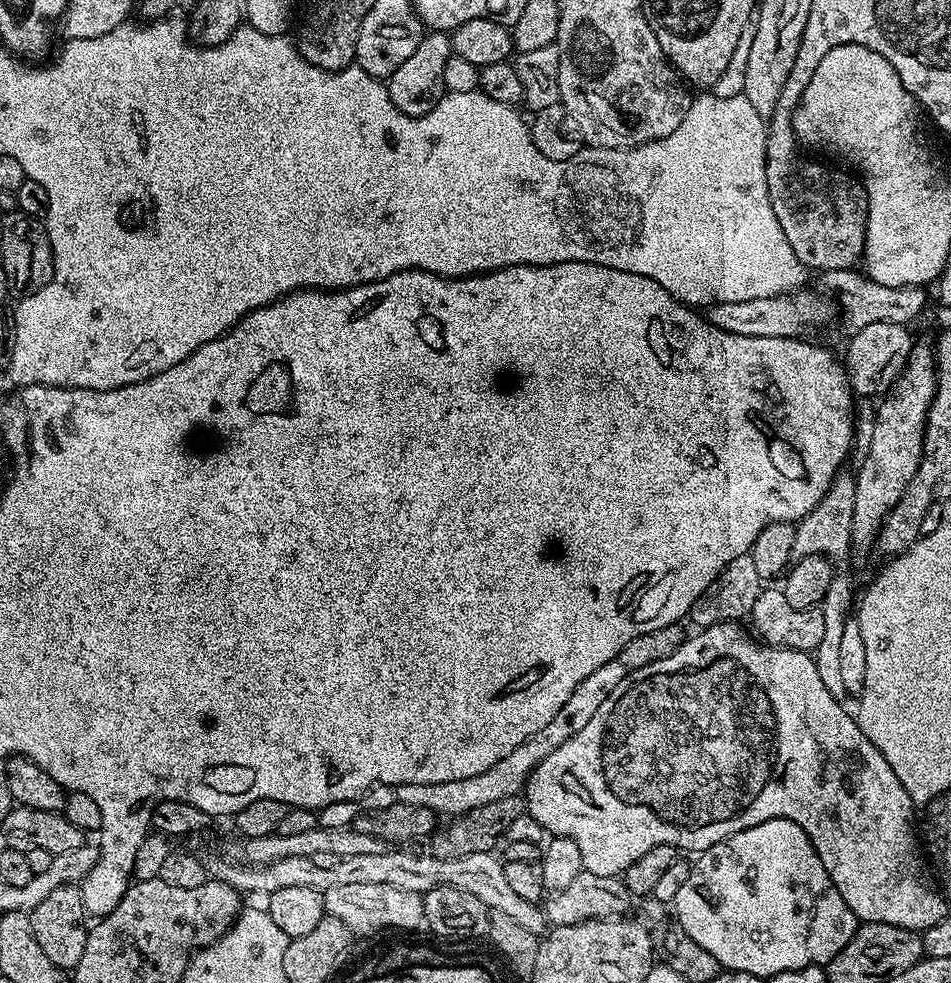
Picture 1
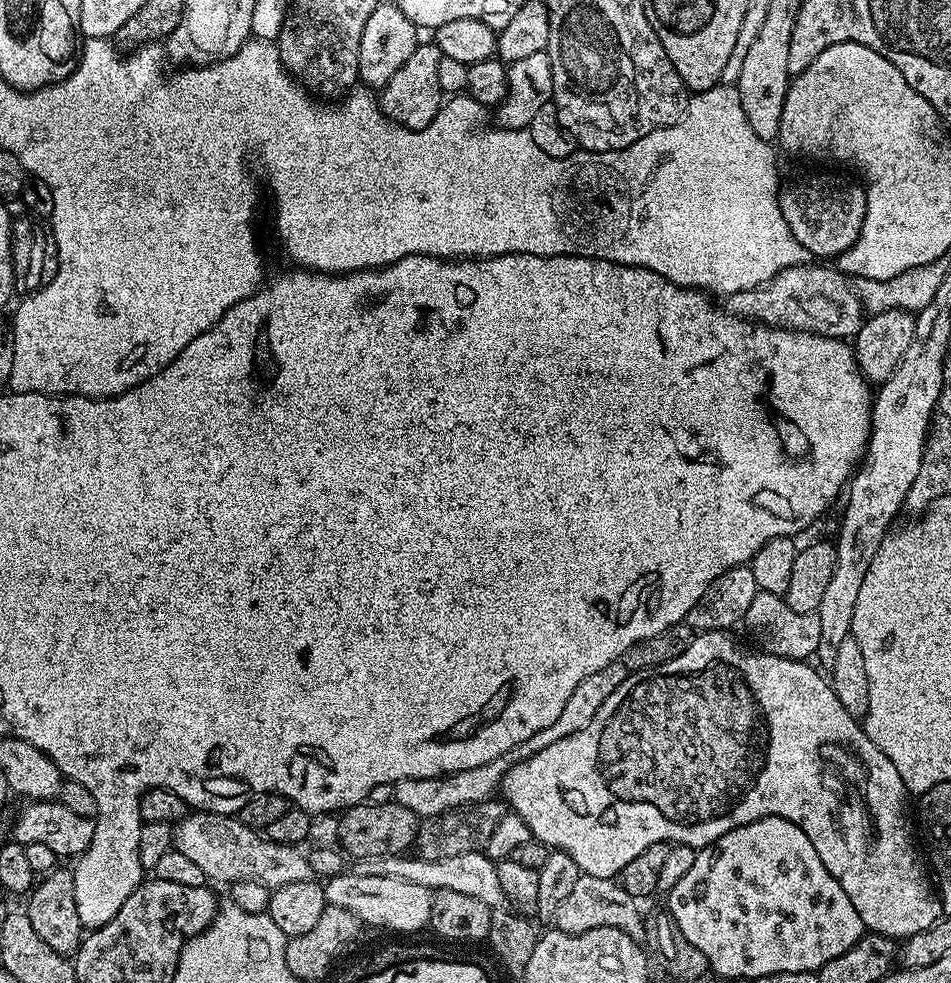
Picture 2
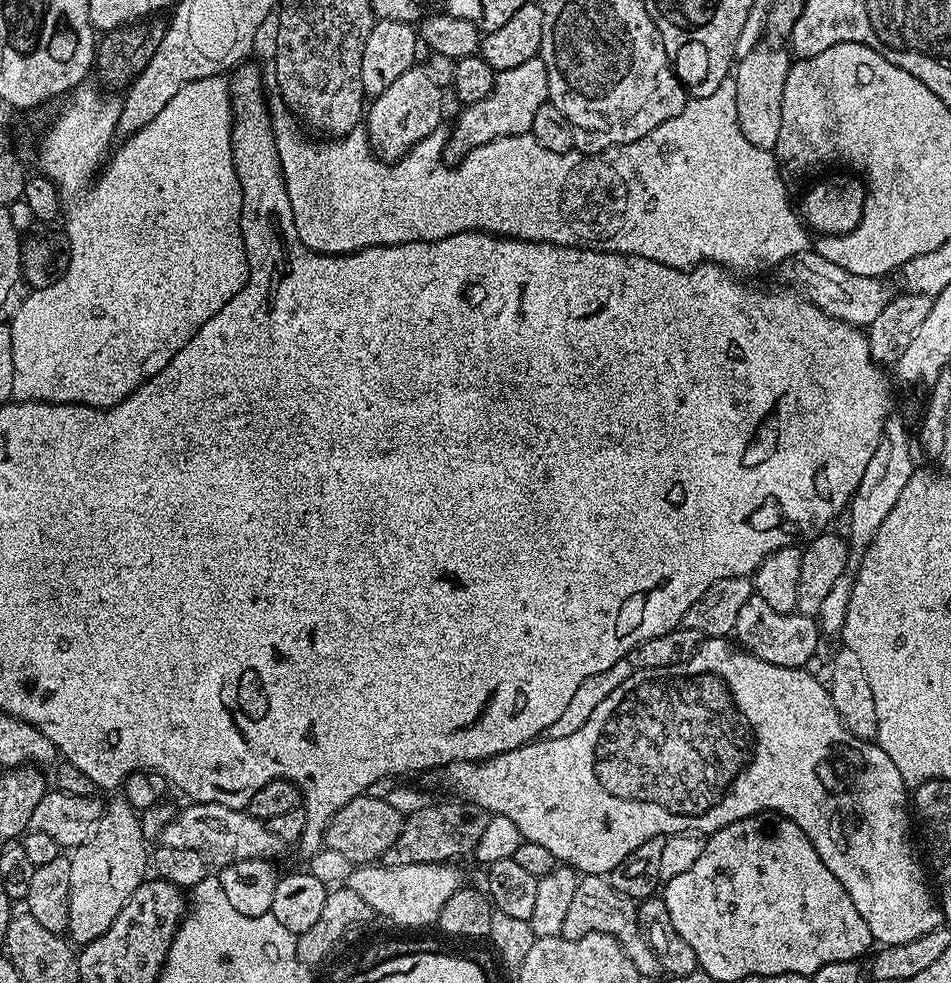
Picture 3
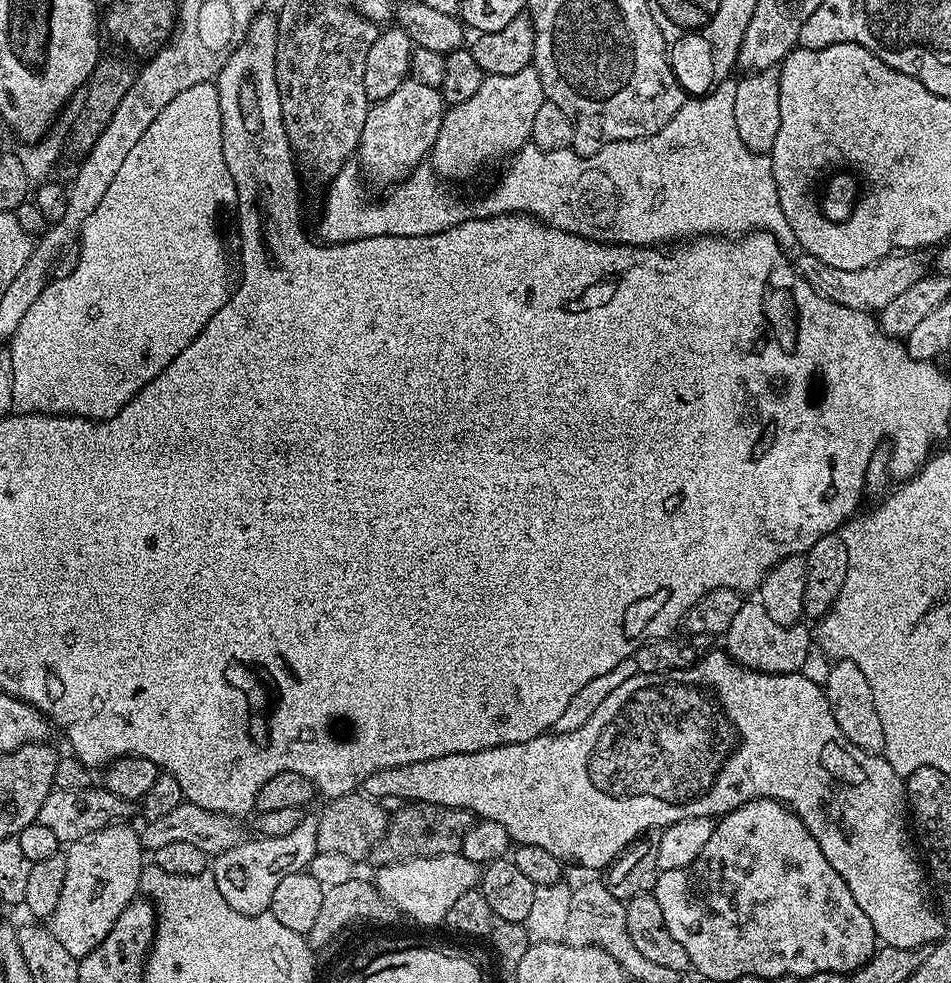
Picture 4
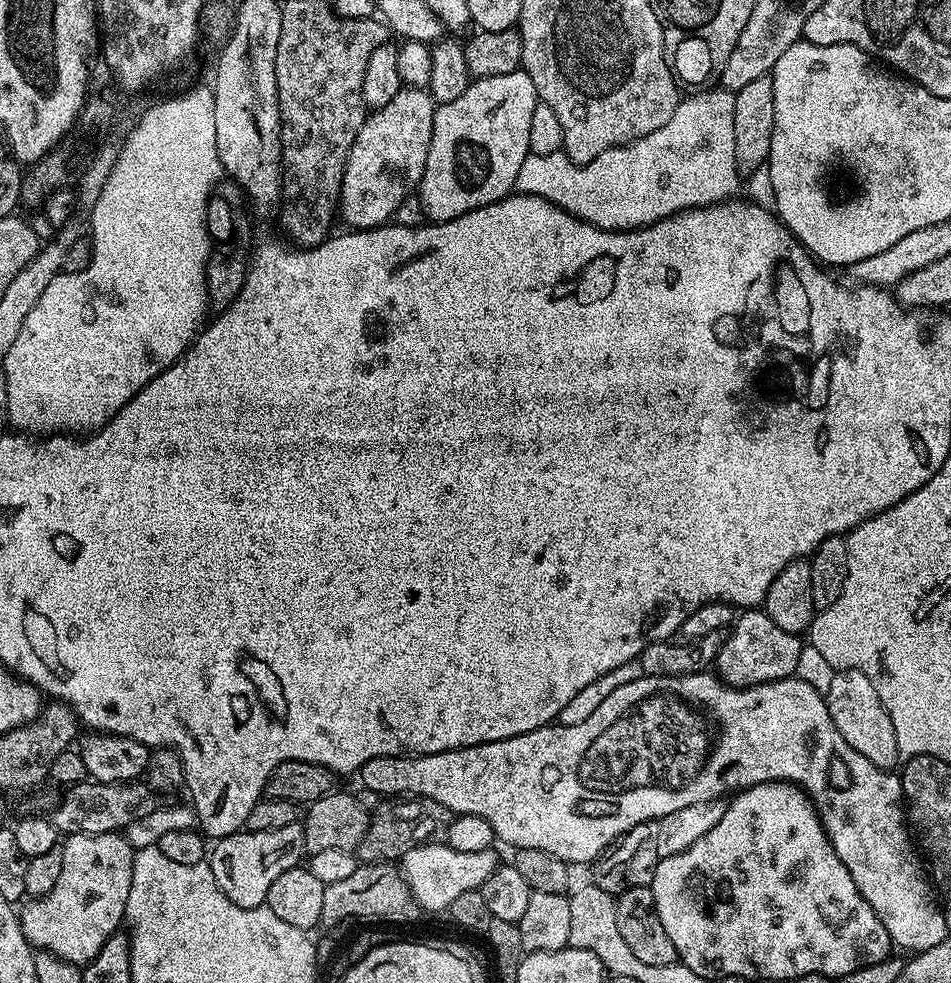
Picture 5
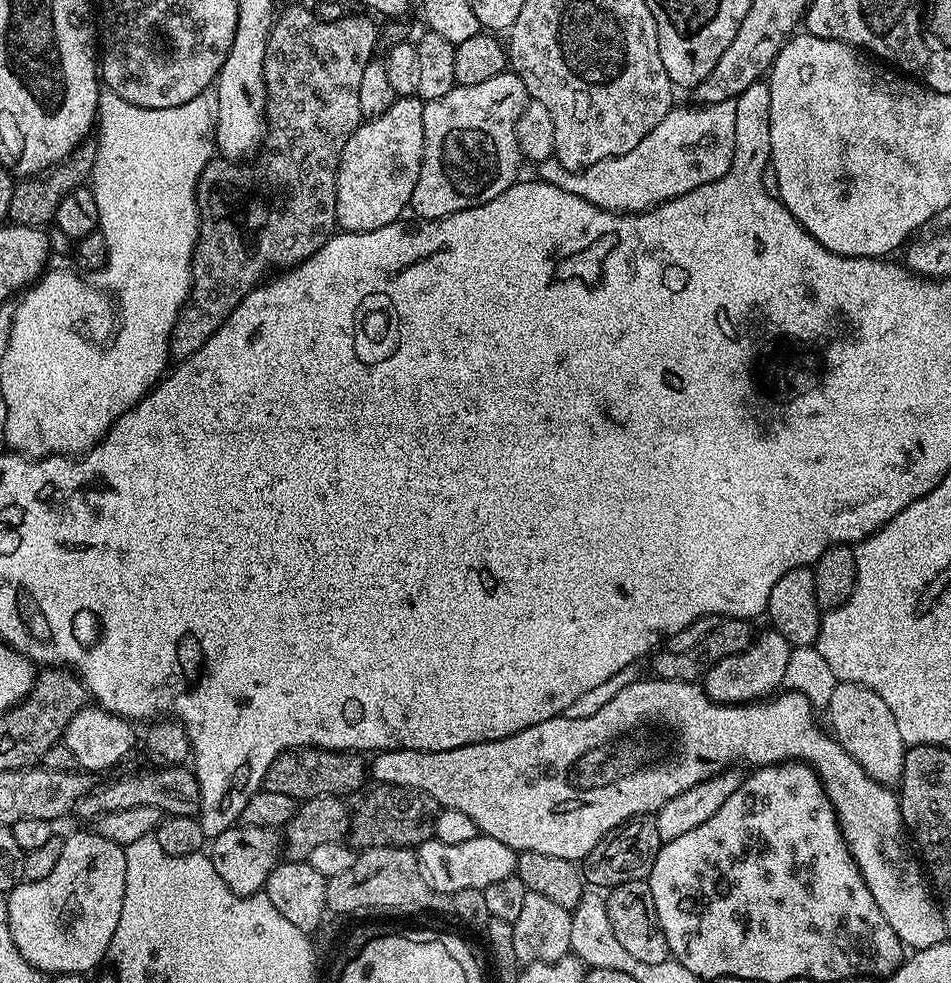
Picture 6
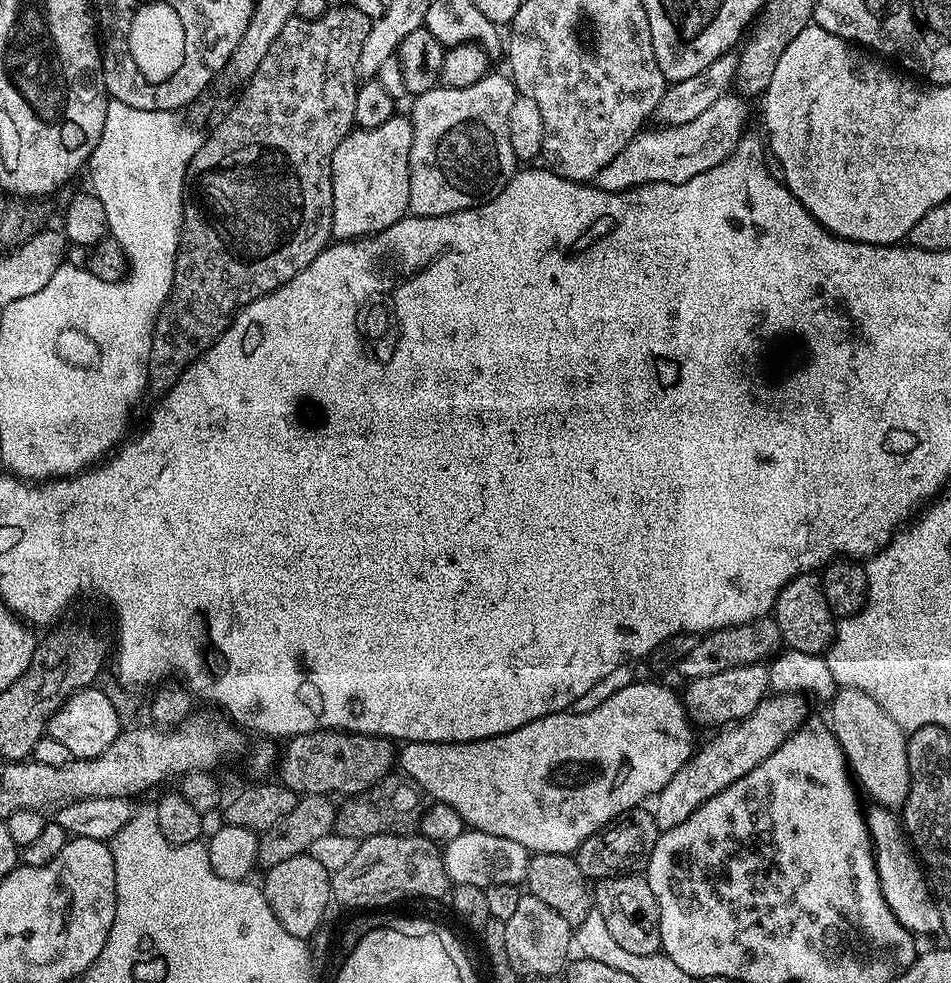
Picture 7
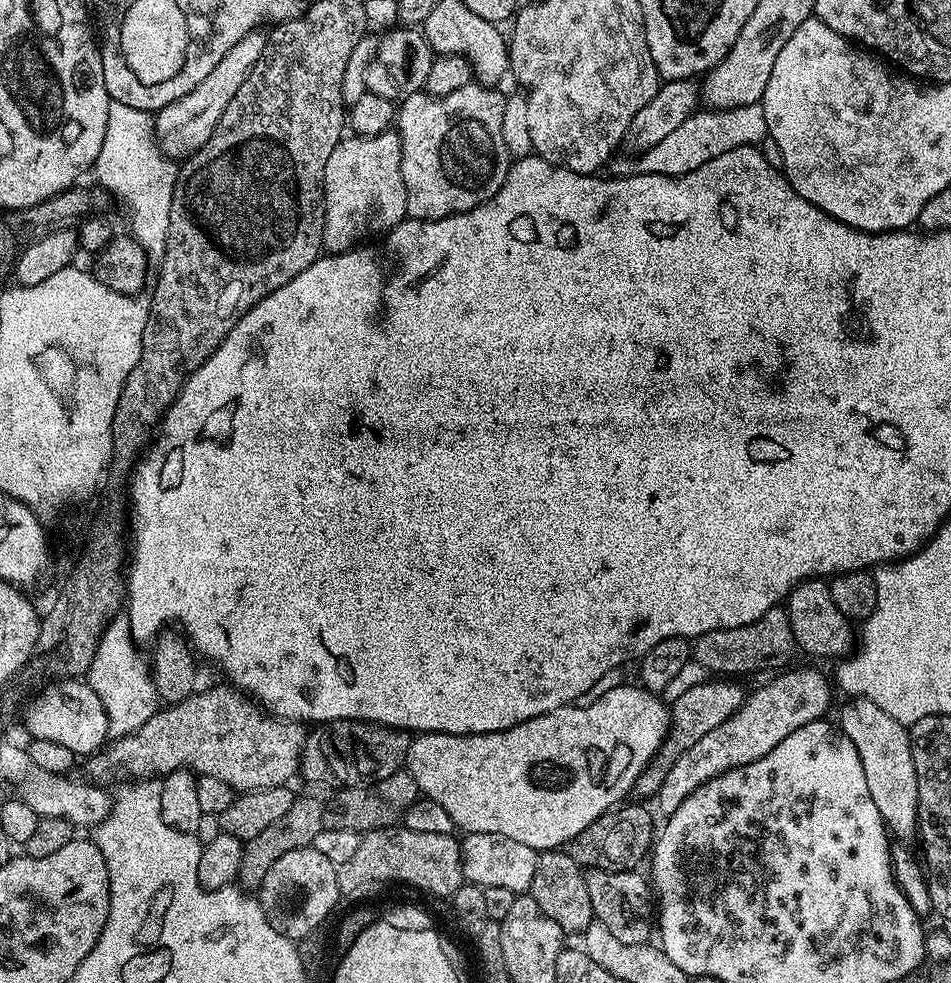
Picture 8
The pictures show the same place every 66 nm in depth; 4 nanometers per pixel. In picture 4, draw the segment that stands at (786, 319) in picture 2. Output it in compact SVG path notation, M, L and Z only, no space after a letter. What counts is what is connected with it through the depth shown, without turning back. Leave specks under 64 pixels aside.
M901 250L862 270L834 270L834 266L826 266L826 262L818 262L818 258L807 254L795 257L794 263L797 272L806 282L810 282L810 286L821 296L859 312L878 314L886 306L890 306L890 301L898 298L898 294L910 290L910 286L914 286L914 282L918 282L921 276L925 275L924 260L920 256L923 255L912 250Z

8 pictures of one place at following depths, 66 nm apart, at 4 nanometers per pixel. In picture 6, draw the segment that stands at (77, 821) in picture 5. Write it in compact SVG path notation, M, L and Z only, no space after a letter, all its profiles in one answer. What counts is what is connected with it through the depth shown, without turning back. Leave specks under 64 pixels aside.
M160 766L156 772L136 772L109 784L97 783L77 802L75 815L92 816L103 814L113 808L154 806L162 814L195 817L200 811L200 787L195 772L184 766Z

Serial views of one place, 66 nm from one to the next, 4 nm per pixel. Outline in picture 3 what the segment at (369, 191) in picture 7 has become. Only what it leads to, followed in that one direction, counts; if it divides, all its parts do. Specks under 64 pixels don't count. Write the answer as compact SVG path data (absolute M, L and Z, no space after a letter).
M413 66L406 70L382 94L371 97L366 108L366 131L372 150L381 160L395 162L406 156L422 138L434 134L445 123L445 89L430 79L427 67Z

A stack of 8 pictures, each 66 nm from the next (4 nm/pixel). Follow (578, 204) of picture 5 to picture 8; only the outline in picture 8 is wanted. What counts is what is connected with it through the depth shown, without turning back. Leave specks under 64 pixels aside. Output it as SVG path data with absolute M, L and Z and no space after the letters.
M763 103L742 106L741 108L725 108L723 110L697 110L678 130L674 130L668 137L662 138L658 146L645 148L639 153L636 166L628 160L613 159L610 164L611 175L631 176L634 168L636 172L653 172L663 176L684 176L687 172L698 170L706 162L718 158L726 150L756 146L763 141L768 134L766 126L766 114Z

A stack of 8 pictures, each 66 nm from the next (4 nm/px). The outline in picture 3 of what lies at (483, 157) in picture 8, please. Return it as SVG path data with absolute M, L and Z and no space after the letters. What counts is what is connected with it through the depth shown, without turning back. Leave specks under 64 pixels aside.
M538 58L496 73L494 90L490 90L482 102L465 104L459 109L460 117L448 132L447 155L452 158L462 157L470 150L500 136L529 135L534 126L534 114L538 114L538 106L546 103L549 103L546 66Z

